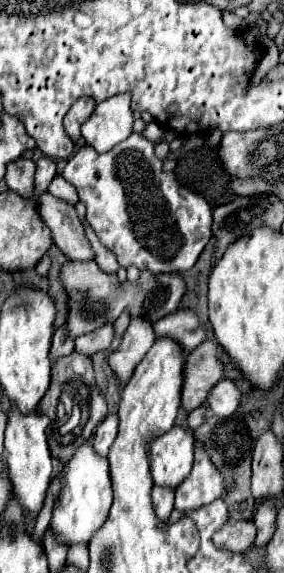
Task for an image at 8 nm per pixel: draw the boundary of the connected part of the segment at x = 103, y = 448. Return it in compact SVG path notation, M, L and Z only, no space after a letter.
M109 414L95 430L93 434L93 444L95 444L95 450L97 454L103 454L107 456L113 440L117 438L117 426L119 426L119 418L117 414Z

